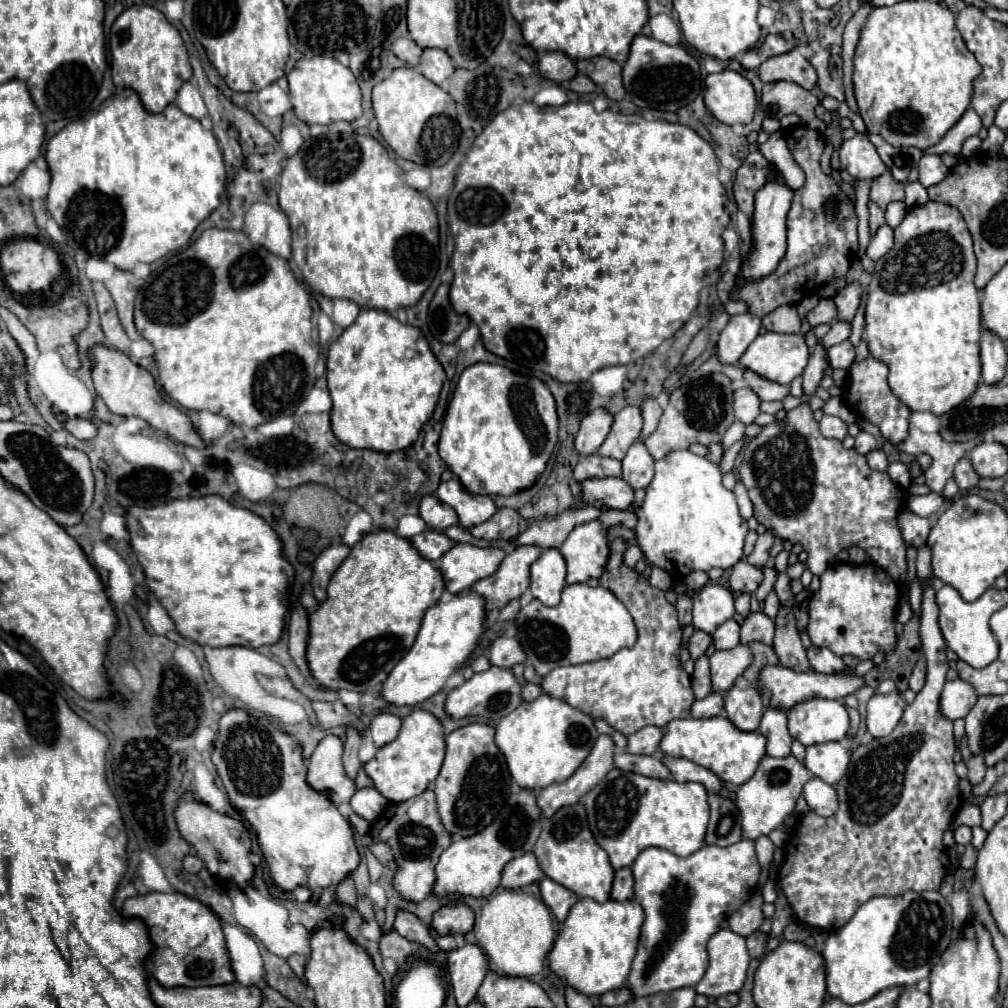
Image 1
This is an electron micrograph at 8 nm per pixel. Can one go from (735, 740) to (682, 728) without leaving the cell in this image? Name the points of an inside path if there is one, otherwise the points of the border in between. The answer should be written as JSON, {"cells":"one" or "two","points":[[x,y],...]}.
{"cells":"one","points":[[709,731]]}

